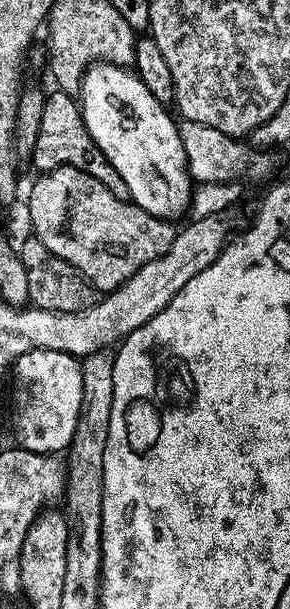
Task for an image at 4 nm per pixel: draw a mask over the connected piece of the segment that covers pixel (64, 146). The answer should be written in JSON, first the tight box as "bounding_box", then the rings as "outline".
{"bounding_box":[30,90,128,197],"outline":[[[56,90],[47,97],[30,164],[40,174],[61,168],[63,164],[71,164],[74,168],[81,168],[86,174],[97,176],[108,187],[110,194],[123,197],[128,195],[126,182],[114,170],[114,166],[110,166],[108,159],[100,153],[98,146],[90,138],[86,122],[80,113],[80,105],[67,92]]]}

